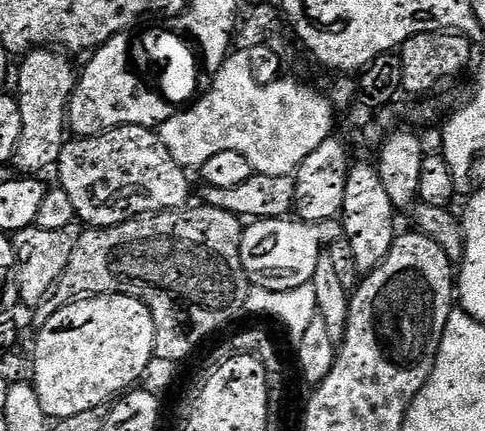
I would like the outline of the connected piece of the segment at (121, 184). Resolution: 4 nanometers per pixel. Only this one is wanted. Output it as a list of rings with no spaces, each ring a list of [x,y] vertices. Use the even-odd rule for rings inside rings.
[[[112,126],[97,134],[74,136],[65,143],[56,165],[60,188],[68,194],[77,221],[90,228],[115,226],[142,214],[181,210],[191,201],[187,167],[181,166],[162,143],[161,133],[149,126]]]

